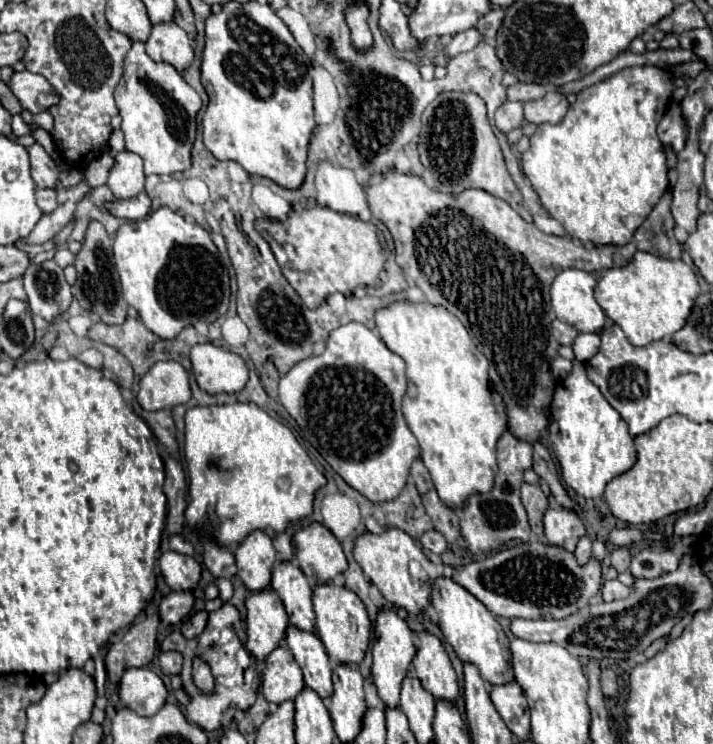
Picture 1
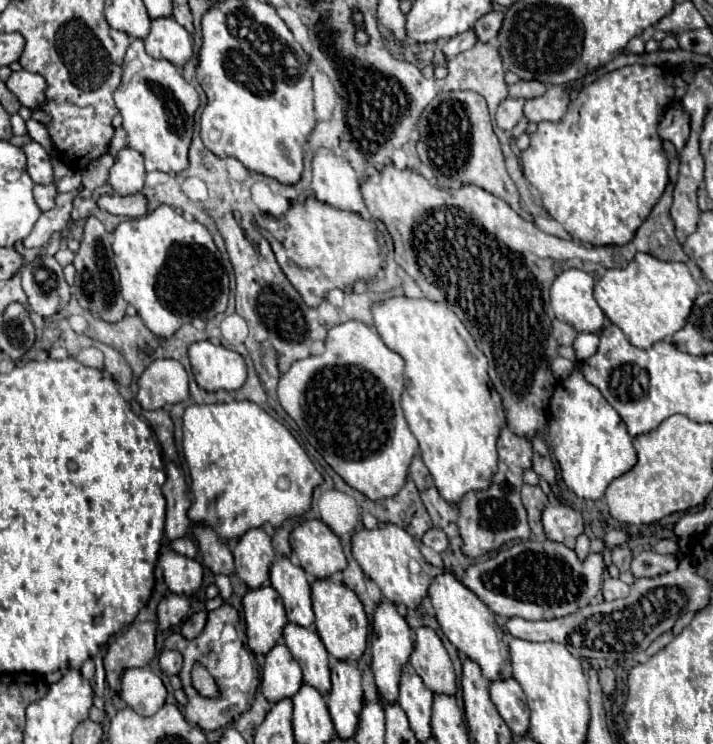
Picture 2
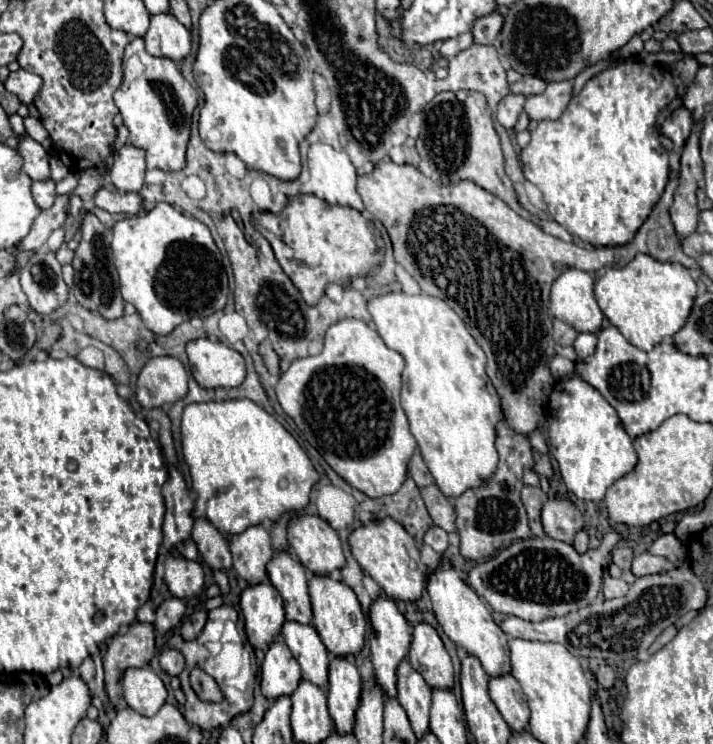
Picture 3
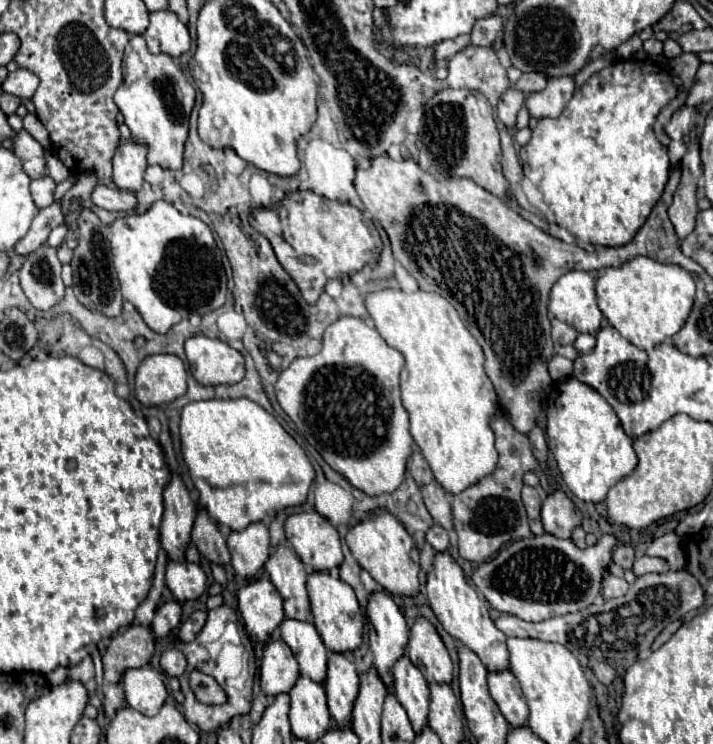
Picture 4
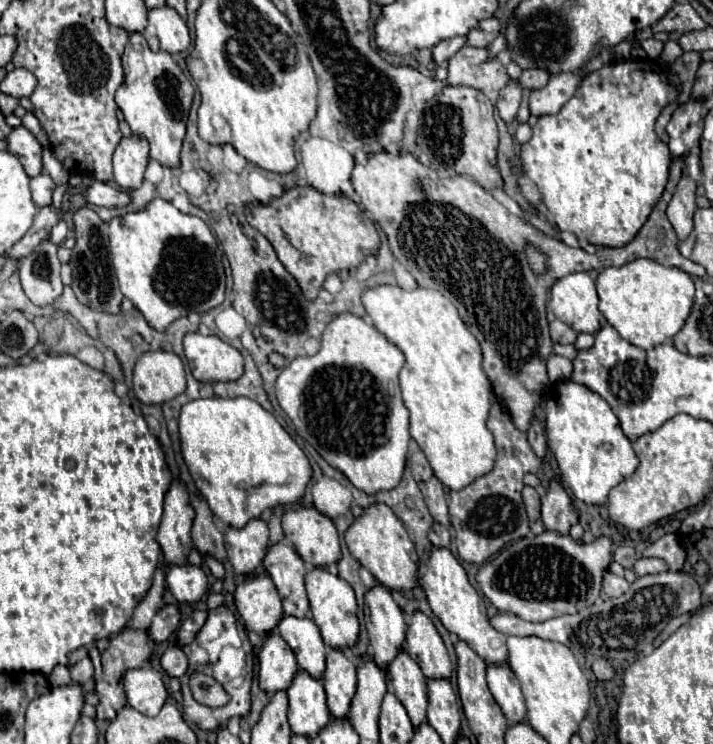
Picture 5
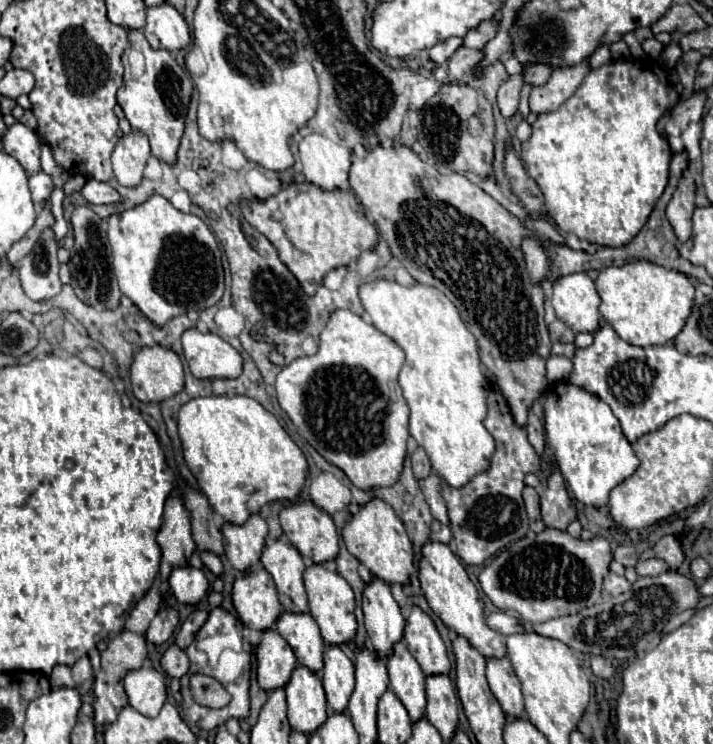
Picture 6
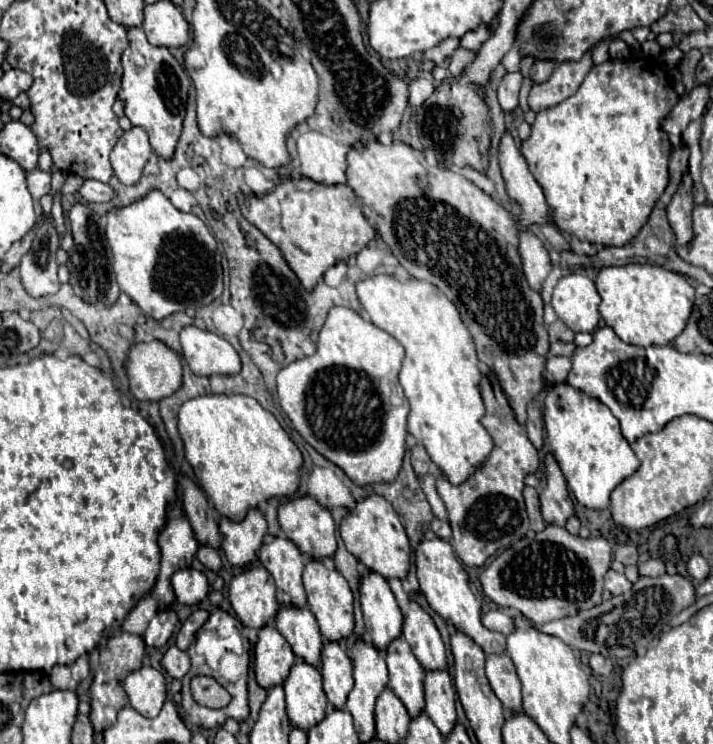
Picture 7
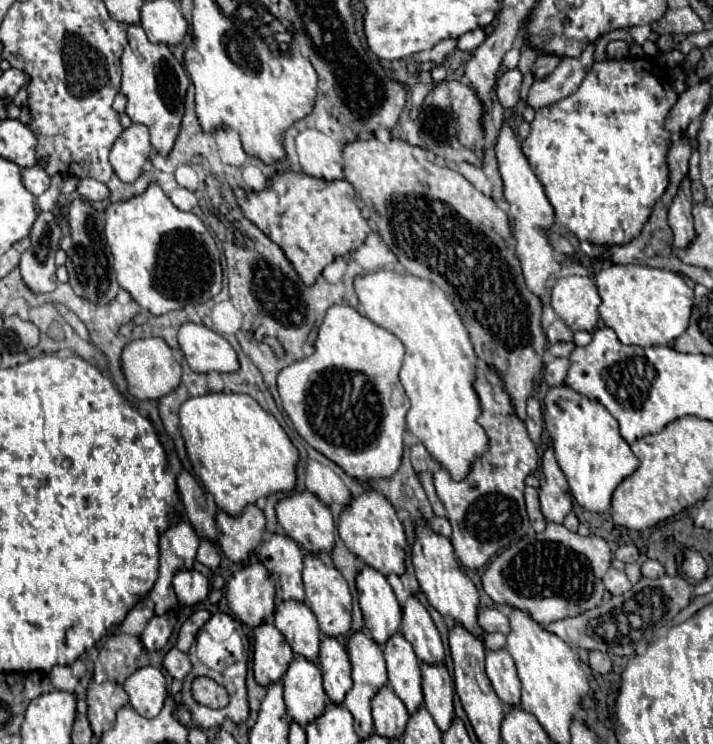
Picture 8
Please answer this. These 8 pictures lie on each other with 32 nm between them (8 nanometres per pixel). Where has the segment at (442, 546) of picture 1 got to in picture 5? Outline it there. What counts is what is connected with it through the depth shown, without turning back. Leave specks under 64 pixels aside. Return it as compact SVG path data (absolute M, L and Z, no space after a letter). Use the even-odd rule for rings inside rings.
M438 522L432 524L432 530L430 530L428 538L434 546L450 546L450 530L446 526L438 524Z

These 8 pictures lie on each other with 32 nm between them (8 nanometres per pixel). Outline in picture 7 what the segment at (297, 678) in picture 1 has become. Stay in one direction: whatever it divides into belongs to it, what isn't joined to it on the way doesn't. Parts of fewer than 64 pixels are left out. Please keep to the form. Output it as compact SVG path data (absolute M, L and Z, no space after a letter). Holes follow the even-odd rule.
M262 626L258 630L258 642L254 648L254 672L256 682L262 688L272 688L282 684L288 676L290 666L294 664L296 656L284 636L272 626Z

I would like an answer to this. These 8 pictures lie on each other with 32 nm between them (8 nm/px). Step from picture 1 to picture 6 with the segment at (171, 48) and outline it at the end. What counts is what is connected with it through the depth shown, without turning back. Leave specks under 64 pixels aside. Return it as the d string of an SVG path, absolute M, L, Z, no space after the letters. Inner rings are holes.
M168 2L146 8L144 36L152 48L180 50L190 44L190 30L184 16Z

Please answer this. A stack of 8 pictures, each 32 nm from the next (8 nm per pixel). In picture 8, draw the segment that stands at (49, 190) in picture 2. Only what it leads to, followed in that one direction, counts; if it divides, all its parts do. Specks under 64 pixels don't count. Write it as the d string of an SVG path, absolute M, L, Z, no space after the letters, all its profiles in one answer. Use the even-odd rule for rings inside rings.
M38 164L32 166L32 168L22 168L20 174L22 174L24 186L26 186L34 196L40 196L40 194L50 186L50 176L48 176Z

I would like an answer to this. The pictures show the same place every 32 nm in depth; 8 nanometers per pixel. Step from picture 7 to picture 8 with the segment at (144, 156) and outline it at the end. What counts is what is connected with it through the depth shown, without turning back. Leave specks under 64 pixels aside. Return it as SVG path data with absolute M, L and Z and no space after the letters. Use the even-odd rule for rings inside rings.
M130 124L112 146L110 164L122 182L134 182L152 150L148 128L144 124Z

